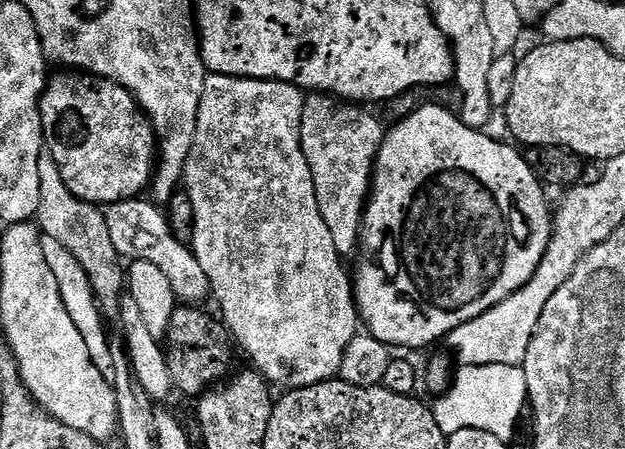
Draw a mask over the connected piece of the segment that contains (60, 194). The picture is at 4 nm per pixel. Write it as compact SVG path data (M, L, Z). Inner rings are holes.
M43 149L38 154L40 200L37 205L35 222L43 235L53 237L68 253L76 258L86 279L97 308L103 318L117 320L121 314L121 300L126 289L126 273L121 267L120 256L108 234L105 212L97 205L85 202L67 189L60 177L59 167L52 158L52 153Z

